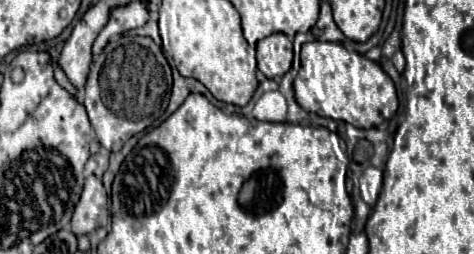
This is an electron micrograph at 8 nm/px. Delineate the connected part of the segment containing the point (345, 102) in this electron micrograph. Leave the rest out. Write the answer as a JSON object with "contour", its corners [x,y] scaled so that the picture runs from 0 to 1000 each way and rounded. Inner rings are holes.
{"contour":[[[658,161],[641,169],[635,189],[635,264],[629,280],[629,303],[620,311],[618,350],[624,366],[624,398],[637,429],[662,437],[675,461],[696,461],[696,469],[717,469],[730,476],[747,500],[781,508],[797,500],[802,484],[819,476],[840,429],[840,382],[835,350],[827,335],[827,311],[810,287],[810,272],[772,232],[768,217],[751,201],[734,201],[719,169],[679,169],[679,161]]]}

